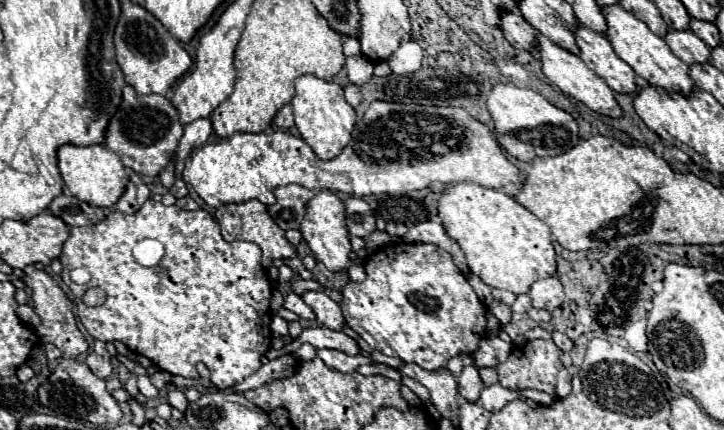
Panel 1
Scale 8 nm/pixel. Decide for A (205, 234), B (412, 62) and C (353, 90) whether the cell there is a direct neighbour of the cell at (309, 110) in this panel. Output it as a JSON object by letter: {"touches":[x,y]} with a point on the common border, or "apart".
{"A":"apart","B":"apart","C":{"touches":[347,100]}}

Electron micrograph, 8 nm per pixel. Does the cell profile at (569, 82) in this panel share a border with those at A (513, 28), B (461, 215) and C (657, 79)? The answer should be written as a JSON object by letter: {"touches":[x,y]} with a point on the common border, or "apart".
{"A":{"touches":[535,40]},"B":"apart","C":"apart"}

